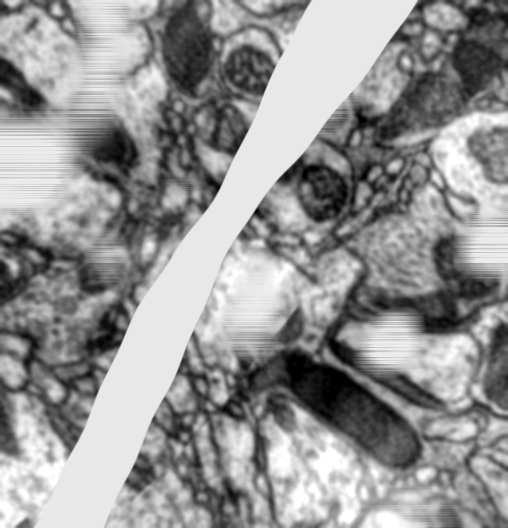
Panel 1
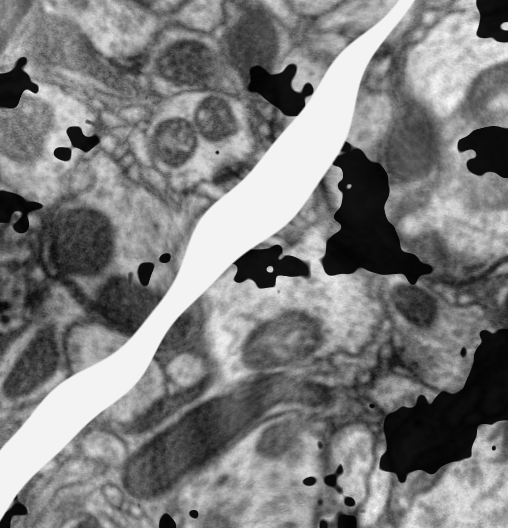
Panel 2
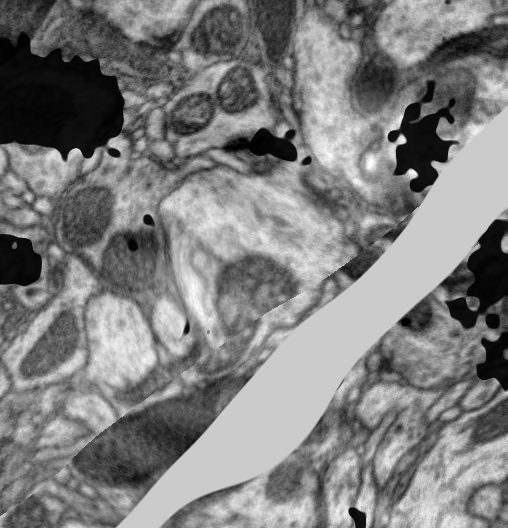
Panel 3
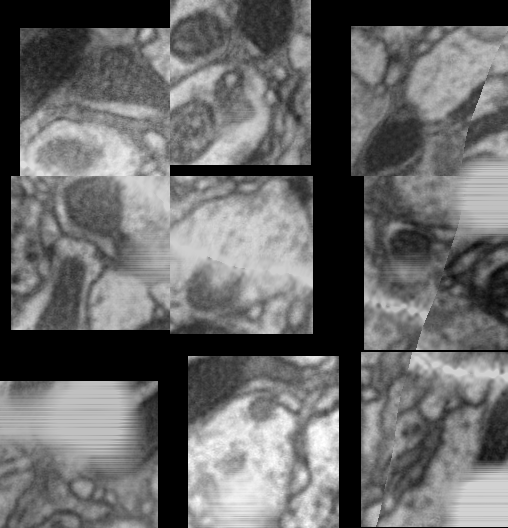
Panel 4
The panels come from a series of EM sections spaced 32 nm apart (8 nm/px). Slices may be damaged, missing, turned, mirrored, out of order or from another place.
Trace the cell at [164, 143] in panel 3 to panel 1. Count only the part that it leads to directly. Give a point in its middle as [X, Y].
[350, 226]

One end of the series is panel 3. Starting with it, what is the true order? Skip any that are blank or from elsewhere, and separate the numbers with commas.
3, 2, 1, 4

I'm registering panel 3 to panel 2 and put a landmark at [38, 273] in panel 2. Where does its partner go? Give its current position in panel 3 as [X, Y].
[55, 250]

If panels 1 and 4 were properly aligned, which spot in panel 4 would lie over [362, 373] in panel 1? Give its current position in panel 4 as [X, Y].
[147, 386]

